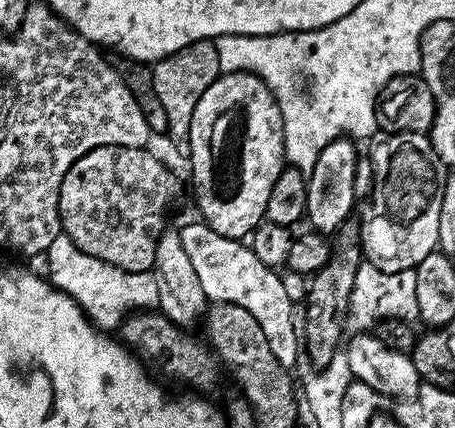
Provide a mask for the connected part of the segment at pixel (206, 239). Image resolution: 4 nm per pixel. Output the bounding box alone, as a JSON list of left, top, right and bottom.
[180,222,300,370]

